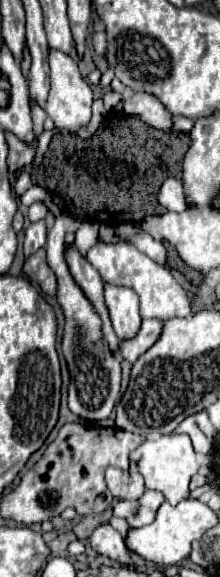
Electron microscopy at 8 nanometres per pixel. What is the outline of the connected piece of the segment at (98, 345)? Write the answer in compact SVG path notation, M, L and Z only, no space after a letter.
M70 215L56 217L54 227L48 231L46 243L46 261L50 269L56 273L58 279L58 303L64 311L66 325L64 325L64 339L62 339L62 353L68 361L70 369L70 387L68 387L68 407L72 413L86 421L102 421L108 419L118 397L120 397L120 363L116 357L106 353L106 343L102 341L102 321L98 321L98 313L82 289L78 289L76 281L72 279L66 259L64 259L64 235L68 231L68 223L72 221Z

